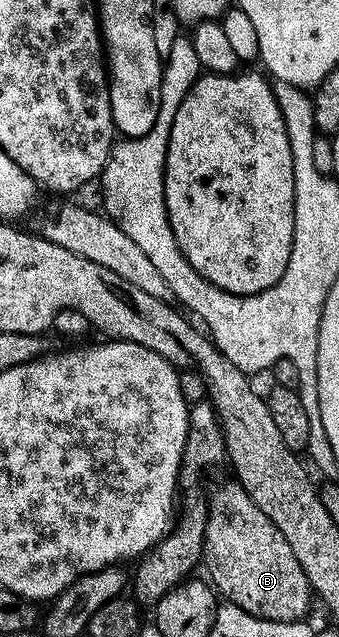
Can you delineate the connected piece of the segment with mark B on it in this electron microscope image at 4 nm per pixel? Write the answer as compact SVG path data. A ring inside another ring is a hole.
M228 479L224 485L210 490L202 564L205 569L207 565L206 576L210 584L222 596L224 593L227 596L224 598L230 604L249 615L263 621L302 621L308 616L306 613L311 609L313 590L301 563L297 563L297 555L293 555L293 547L289 547L285 535L273 527L273 519L269 519L269 515L265 515L265 511L261 511L253 499L249 499L247 492L234 479Z

